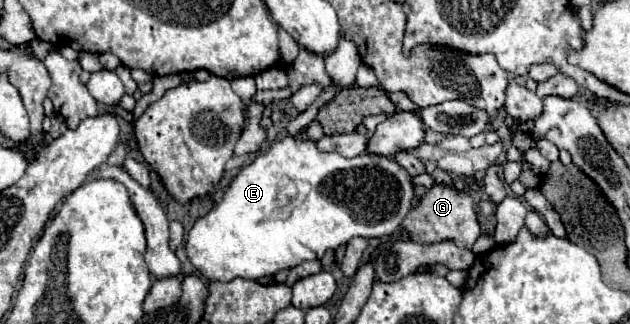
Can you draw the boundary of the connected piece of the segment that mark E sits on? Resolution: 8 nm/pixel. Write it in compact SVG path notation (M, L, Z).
M284 136L282 140L278 140L276 144L272 144L266 152L258 154L252 164L244 166L240 170L240 174L236 176L236 180L232 180L230 188L224 192L224 198L220 204L216 204L204 218L198 218L196 224L190 230L188 236L188 258L194 264L194 268L206 276L208 280L220 280L220 282L232 282L236 278L244 278L244 280L256 280L262 276L272 276L280 270L290 270L302 262L308 260L320 260L326 250L336 250L340 246L344 246L348 240L362 236L362 238L380 238L380 236L388 236L392 234L400 222L404 220L404 216L408 214L408 210L412 208L412 198L414 198L414 186L410 180L410 174L400 168L392 158L386 156L378 156L378 154L360 154L356 158L344 158L338 152L320 152L316 148L316 142L312 140L302 140L302 138L294 138L294 136Z

